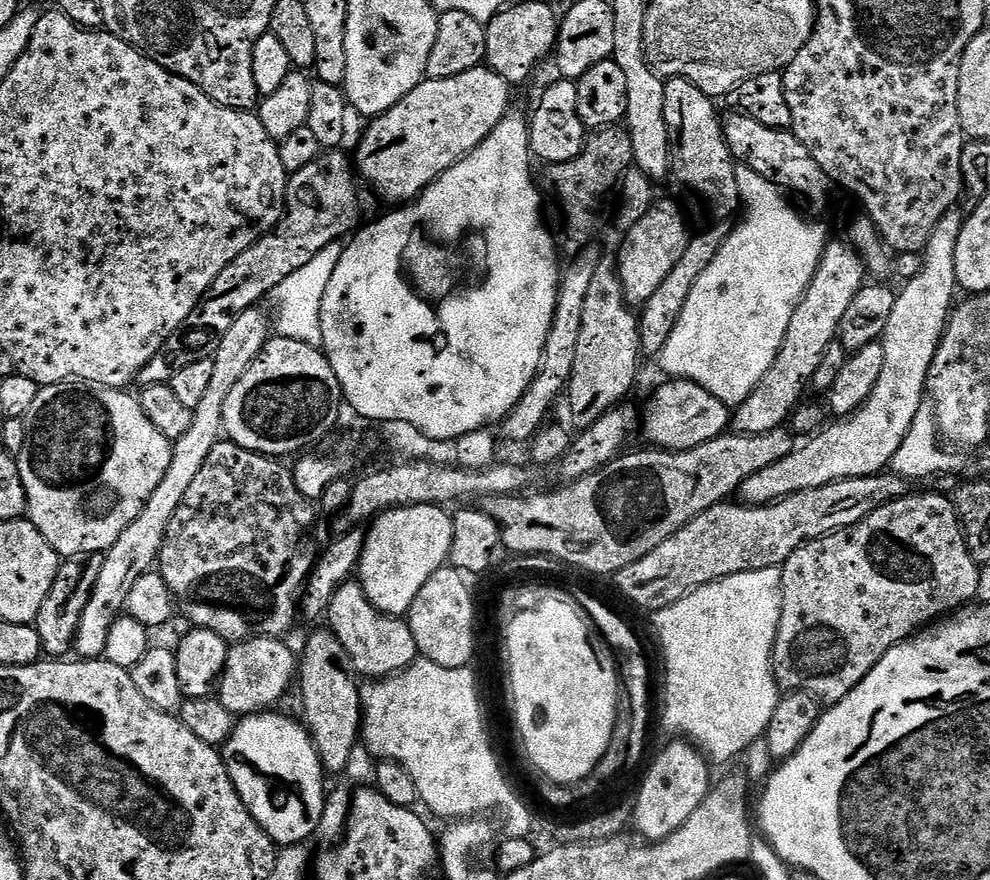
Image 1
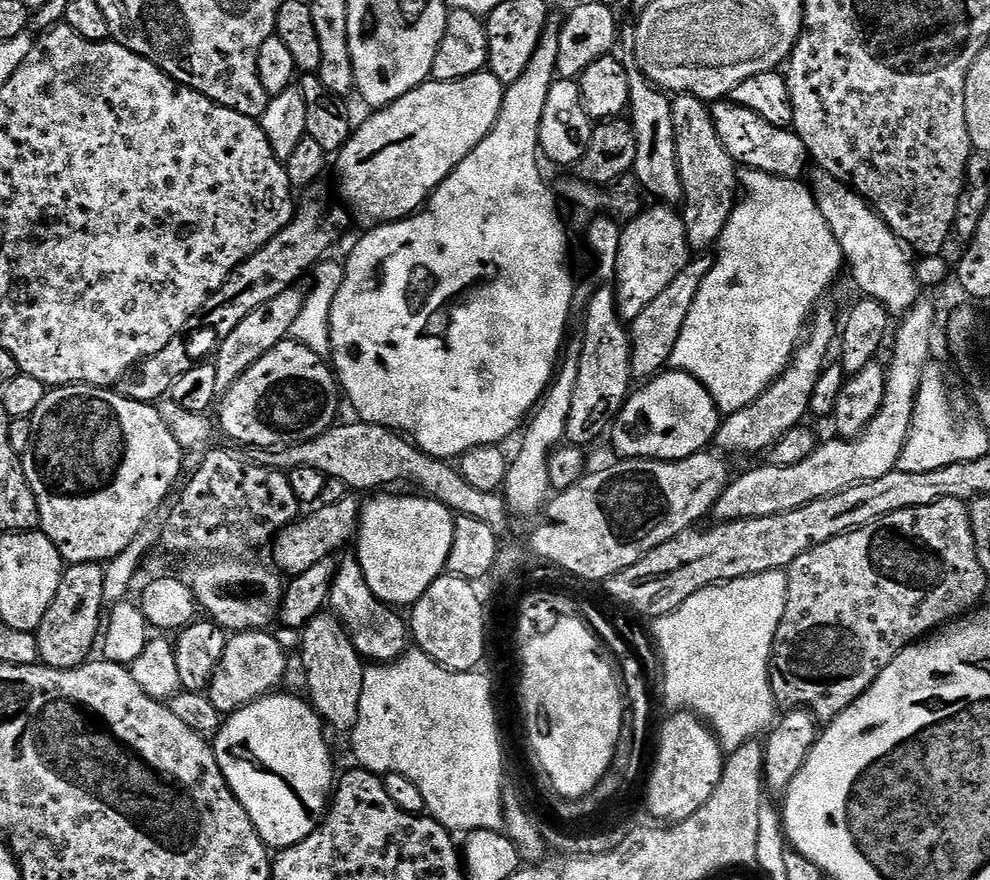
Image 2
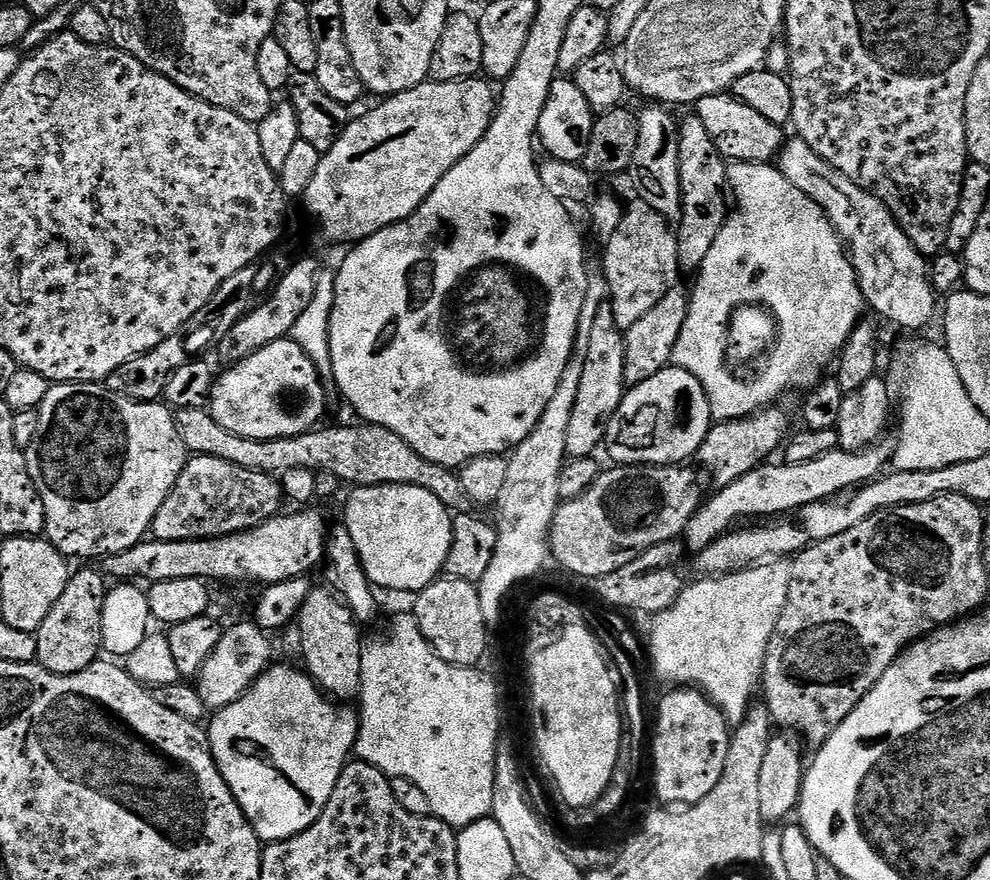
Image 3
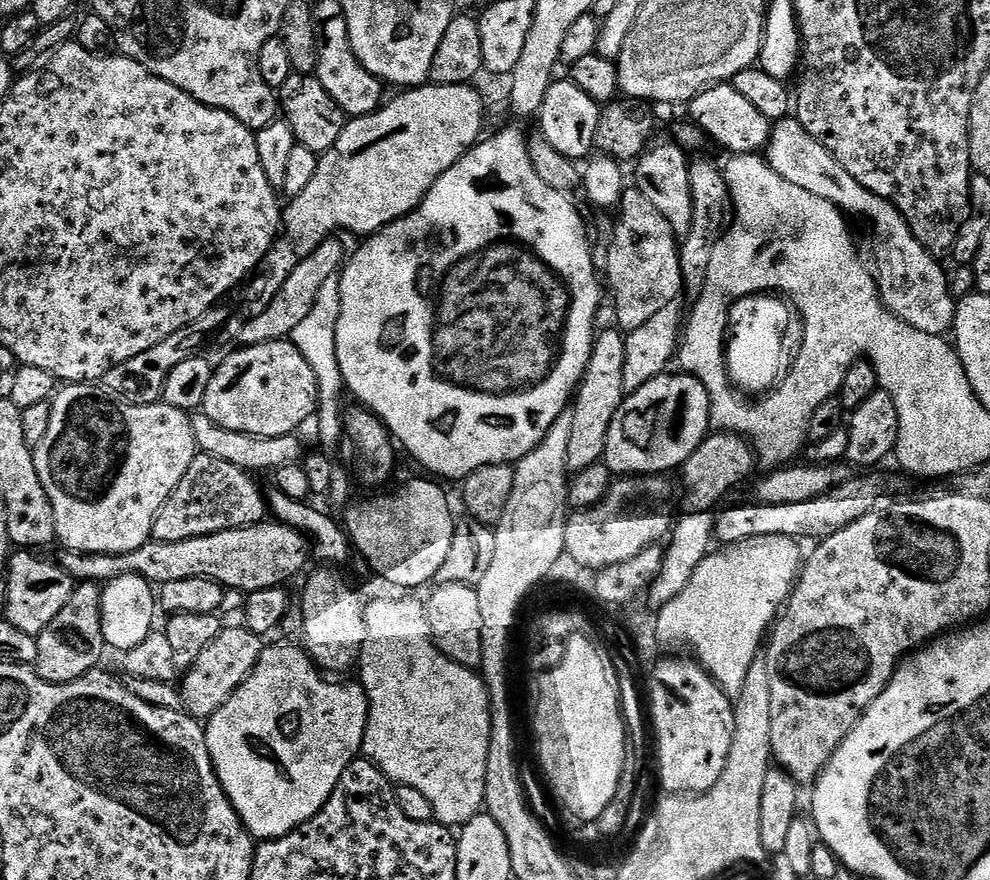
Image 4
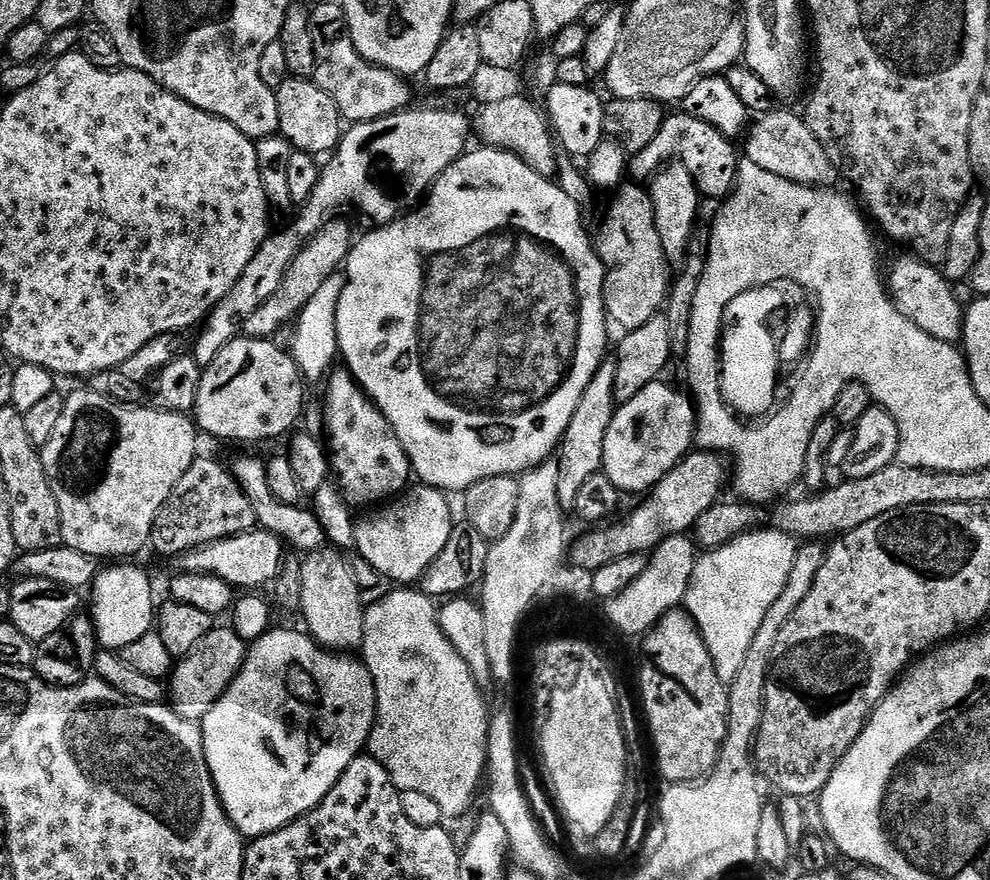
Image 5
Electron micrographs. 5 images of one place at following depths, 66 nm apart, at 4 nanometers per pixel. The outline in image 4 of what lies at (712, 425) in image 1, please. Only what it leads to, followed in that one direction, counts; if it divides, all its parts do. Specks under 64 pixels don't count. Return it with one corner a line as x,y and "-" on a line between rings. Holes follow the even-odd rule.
691,374
672,375
659,376
646,382
646,386
642,386
642,390
627,393
618,414
614,414
614,422
610,422
610,434
606,438
603,463
617,477
671,473
671,468
679,469
683,466
686,458
690,458
690,454
694,454
694,450
698,450
704,437
709,435
710,404
702,382
695,380

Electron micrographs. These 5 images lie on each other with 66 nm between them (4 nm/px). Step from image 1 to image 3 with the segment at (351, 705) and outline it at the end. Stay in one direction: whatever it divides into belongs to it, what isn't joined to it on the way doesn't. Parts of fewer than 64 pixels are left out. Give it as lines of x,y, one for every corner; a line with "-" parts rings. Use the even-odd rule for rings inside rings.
313,587
300,608
298,625
300,648
304,651
303,667
325,696
336,702
352,702
359,697
362,682
362,628
343,600
327,587
321,587

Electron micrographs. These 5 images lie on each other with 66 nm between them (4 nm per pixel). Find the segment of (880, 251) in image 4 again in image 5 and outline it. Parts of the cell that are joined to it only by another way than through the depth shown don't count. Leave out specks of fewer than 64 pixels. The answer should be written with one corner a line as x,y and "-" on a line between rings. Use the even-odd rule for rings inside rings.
773,110
765,112
760,120
751,125
742,144
742,152
754,166
762,166
762,170
770,170
770,174
778,174
778,178
786,178
795,184
813,186
832,186
838,180
836,167
830,162
826,150
822,150
822,142
814,138
808,121
803,115
792,112
-
903,254
892,264
892,269
886,272
886,287
891,300
896,303
896,309
918,330
926,330
930,338
938,338
947,344
956,344
964,334
965,305
956,301
953,285
944,277
943,271
937,265
927,264
914,255

